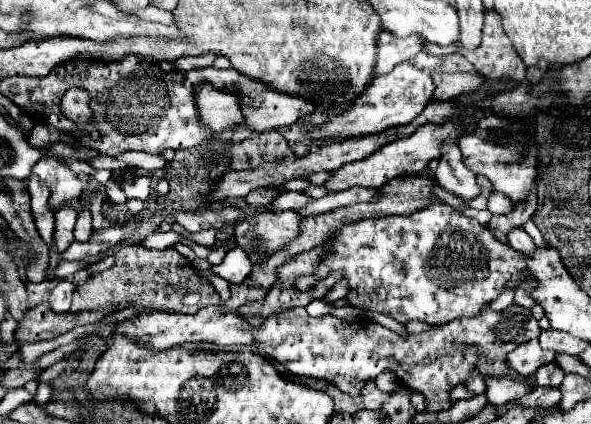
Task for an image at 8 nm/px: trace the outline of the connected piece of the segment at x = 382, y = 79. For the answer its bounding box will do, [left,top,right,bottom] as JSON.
[313,62,433,142]

